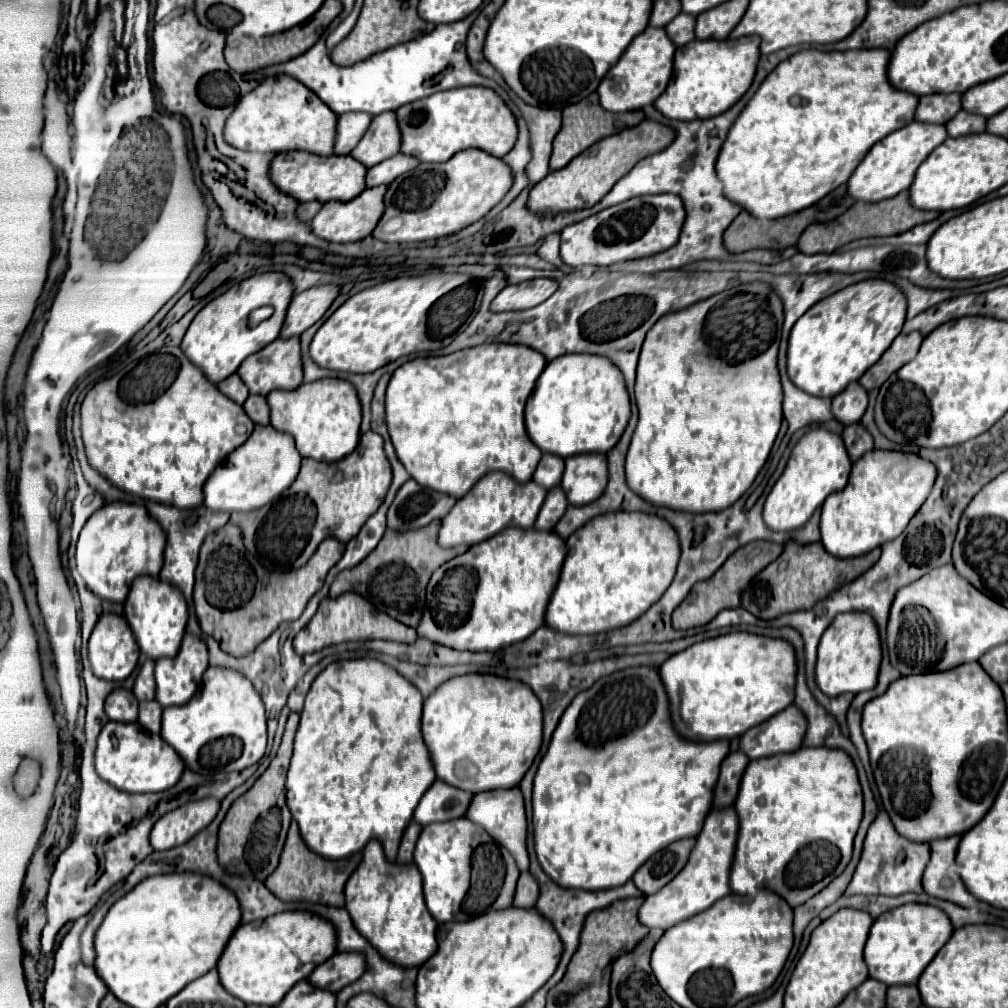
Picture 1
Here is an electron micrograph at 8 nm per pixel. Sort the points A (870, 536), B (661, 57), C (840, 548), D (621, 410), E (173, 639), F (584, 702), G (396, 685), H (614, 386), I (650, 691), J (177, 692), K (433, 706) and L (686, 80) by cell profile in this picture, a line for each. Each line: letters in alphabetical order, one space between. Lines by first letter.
A C
B
D H
E
F I
G
J
K
L

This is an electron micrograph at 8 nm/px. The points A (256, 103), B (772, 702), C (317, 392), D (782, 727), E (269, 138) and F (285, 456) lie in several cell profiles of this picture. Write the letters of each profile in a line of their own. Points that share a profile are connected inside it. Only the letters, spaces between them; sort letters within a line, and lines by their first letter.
A E
B
C
D
F

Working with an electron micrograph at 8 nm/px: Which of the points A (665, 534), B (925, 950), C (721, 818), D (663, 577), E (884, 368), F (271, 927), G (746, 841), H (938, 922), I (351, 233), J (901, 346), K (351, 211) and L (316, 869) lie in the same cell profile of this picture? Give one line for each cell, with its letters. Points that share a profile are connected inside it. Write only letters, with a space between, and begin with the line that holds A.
A D
B H
C
E J
F
G
I K
L

